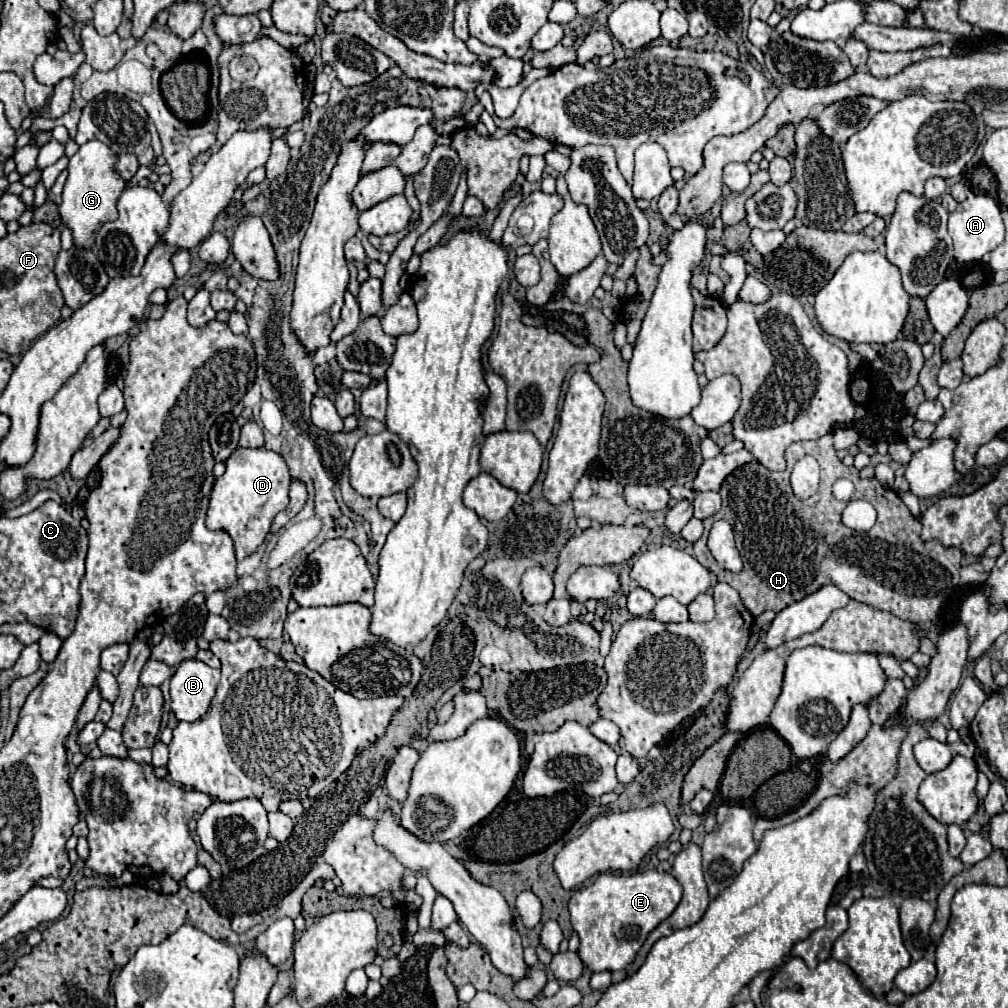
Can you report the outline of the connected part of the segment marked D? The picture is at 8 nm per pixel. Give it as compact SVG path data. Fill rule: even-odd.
M264 447L258 449L234 449L234 453L226 461L226 473L216 479L210 505L206 513L206 527L208 529L222 529L226 531L236 547L236 559L244 559L266 539L268 529L276 513L286 509L288 505L288 487L290 487L290 473L284 459L268 451Z

